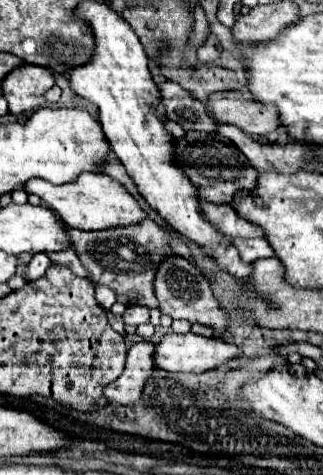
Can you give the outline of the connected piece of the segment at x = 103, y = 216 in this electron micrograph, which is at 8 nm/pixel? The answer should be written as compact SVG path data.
M81 173L73 183L63 183L63 185L53 185L45 179L29 179L25 183L25 191L41 197L41 201L45 201L49 209L55 211L57 217L67 227L73 227L73 229L95 231L95 229L131 225L145 219L145 213L133 199L133 195L129 195L119 181L103 173Z

